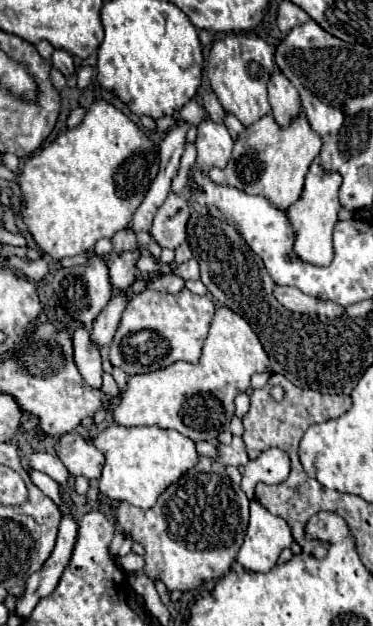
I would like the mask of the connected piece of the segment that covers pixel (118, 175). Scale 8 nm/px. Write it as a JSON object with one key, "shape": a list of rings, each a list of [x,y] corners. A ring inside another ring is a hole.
{"shape":[[[96,101],[76,129],[60,133],[54,143],[36,151],[16,173],[16,183],[20,185],[20,193],[24,197],[22,221],[38,243],[38,249],[52,259],[88,253],[94,249],[98,239],[112,237],[132,221],[132,215],[142,203],[156,173],[158,147],[152,139],[122,111],[106,101]]]}

